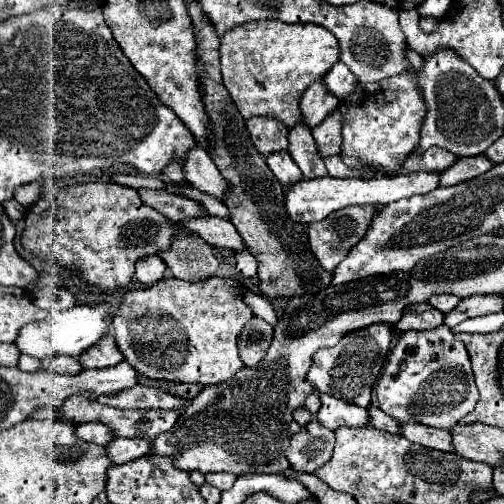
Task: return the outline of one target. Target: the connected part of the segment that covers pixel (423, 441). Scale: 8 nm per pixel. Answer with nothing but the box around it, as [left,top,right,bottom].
[401,423,453,451]

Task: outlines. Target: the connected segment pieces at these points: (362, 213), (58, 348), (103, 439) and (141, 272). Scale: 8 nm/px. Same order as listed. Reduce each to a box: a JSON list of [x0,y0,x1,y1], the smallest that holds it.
[[307,205,375,271],[15,305,109,359],[75,423,113,445],[135,255,167,285]]

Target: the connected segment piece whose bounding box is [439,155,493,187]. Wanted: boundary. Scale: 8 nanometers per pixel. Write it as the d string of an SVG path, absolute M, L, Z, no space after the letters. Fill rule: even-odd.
M485 155L457 159L455 165L451 165L451 169L447 169L447 171L441 173L439 187L451 187L451 185L463 183L463 181L469 181L469 179L473 179L473 177L483 175L483 173L489 171L491 167L493 167L493 163L491 163Z

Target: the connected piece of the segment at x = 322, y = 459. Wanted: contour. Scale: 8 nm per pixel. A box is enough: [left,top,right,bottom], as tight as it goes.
[287,421,335,473]

